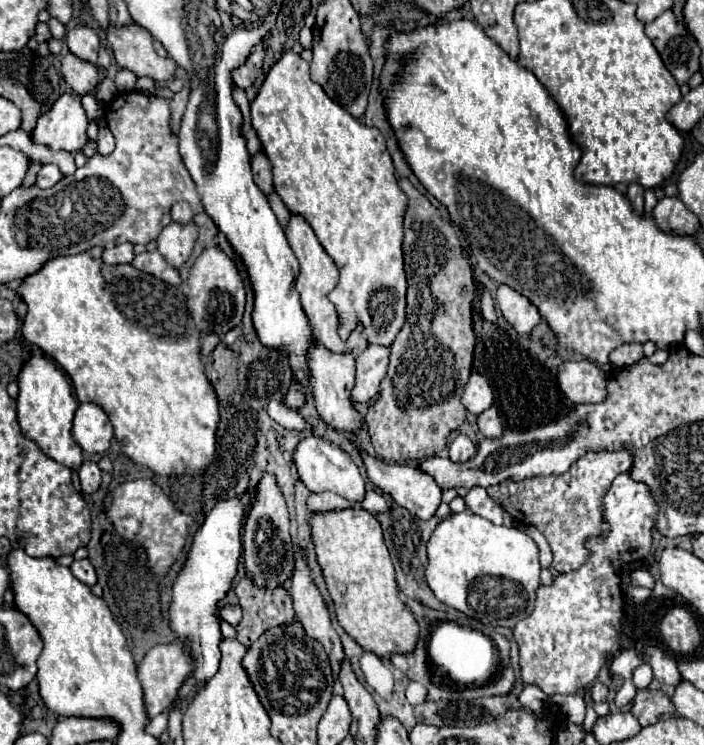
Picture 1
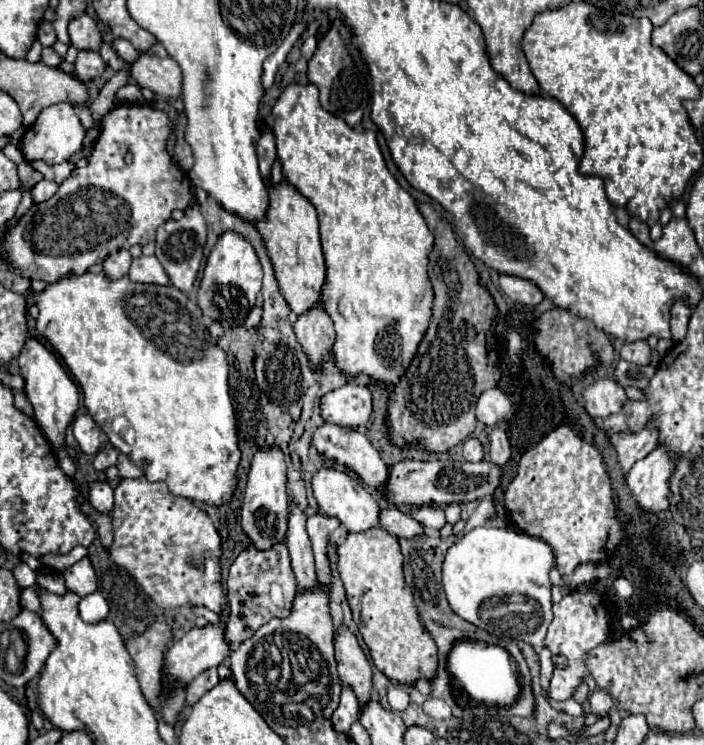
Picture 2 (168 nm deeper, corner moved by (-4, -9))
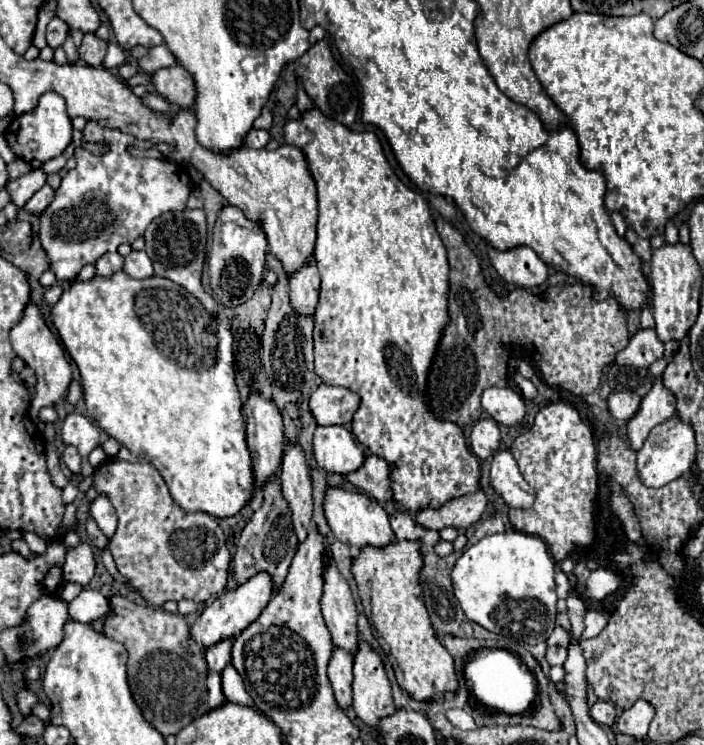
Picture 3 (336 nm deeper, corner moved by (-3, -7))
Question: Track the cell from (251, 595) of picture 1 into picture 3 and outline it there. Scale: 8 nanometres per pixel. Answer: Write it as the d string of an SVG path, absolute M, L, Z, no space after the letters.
M278 479L268 483L262 489L262 493L264 493L262 507L252 515L250 523L244 527L244 531L238 539L236 555L232 559L232 575L234 575L236 587L240 587L248 579L252 579L256 573L268 573L272 577L272 585L274 585L272 593L276 595L284 585L292 557L296 555L296 549L298 549L298 541L296 541L296 535L292 529L292 517L288 513L288 503L284 501L284 497L280 497Z

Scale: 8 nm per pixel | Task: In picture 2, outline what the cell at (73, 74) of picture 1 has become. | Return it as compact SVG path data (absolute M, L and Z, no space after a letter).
M79 51L75 61L75 75L81 81L91 81L101 77L105 71L105 63L99 55L99 51Z

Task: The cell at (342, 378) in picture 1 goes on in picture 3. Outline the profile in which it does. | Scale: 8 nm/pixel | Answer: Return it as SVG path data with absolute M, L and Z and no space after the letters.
M314 257L308 261L296 277L290 277L290 305L294 313L304 317L314 317L318 305L318 291L320 291L320 277L316 269Z

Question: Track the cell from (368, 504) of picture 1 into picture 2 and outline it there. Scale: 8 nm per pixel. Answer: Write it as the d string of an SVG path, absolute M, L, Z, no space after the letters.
M395 505L381 511L379 525L391 535L401 539L413 539L413 535L425 535L425 527L419 521L415 521L407 511Z

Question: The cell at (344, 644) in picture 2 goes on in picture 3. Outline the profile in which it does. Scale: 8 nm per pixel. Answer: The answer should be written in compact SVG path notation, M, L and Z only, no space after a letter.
M328 557L324 573L324 595L322 595L322 615L326 627L332 635L334 647L356 655L358 651L358 629L356 629L356 605L348 583L338 573L334 561Z

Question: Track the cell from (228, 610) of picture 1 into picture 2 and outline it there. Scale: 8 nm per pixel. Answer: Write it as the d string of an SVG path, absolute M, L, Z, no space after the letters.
M145 477L121 479L121 483L115 487L113 533L115 541L109 549L109 557L113 559L113 563L133 575L133 579L153 603L163 609L181 605L203 605L215 613L223 611L227 599L221 587L221 537L209 515L203 509L195 507L189 499L171 495L167 485L161 481L151 483Z

